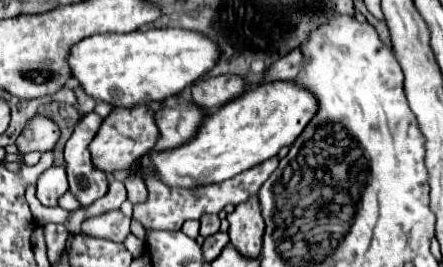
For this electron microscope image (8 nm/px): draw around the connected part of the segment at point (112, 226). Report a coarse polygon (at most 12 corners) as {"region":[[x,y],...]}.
{"region":[[121,211],[83,221],[87,235],[123,243],[131,219]]}

